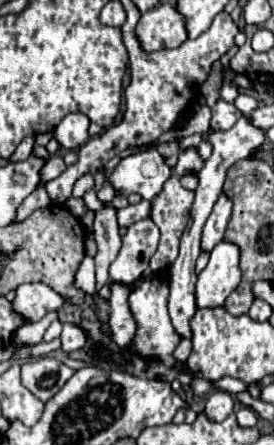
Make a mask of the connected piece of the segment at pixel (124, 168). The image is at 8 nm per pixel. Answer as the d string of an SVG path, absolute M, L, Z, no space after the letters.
M146 150L120 160L120 164L110 174L110 182L118 194L128 196L130 192L136 192L144 200L154 200L164 190L164 184L170 176L172 176L172 168L166 164L166 158L158 150Z

